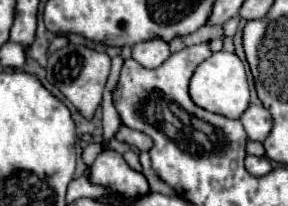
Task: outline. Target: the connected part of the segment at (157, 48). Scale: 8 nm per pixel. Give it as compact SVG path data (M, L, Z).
M152 37L148 41L136 43L132 49L132 59L136 59L140 65L144 65L148 69L162 65L168 59L168 55L170 55L168 43L160 41L160 37Z

